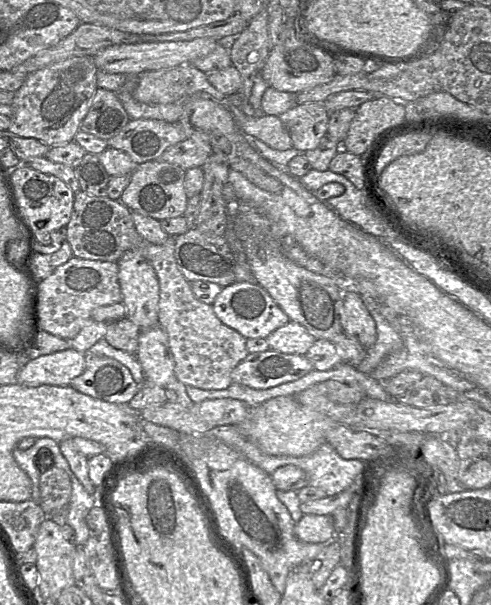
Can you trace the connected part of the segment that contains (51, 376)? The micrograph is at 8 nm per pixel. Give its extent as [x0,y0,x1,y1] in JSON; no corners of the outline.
[17,349,86,386]

